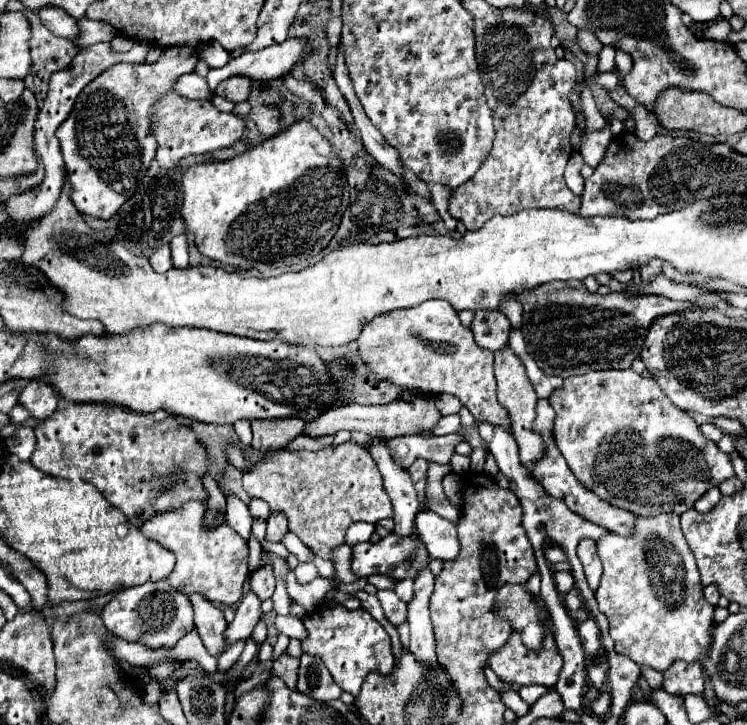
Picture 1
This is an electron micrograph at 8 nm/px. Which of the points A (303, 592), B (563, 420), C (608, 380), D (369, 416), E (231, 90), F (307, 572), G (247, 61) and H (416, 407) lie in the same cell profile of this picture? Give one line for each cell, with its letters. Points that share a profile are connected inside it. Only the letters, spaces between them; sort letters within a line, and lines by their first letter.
A
B C
D H
E
F
G

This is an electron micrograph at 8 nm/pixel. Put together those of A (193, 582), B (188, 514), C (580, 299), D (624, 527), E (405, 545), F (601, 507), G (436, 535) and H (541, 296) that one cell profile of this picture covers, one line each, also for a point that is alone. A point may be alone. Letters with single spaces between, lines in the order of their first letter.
A B
C H
D F
E
G

